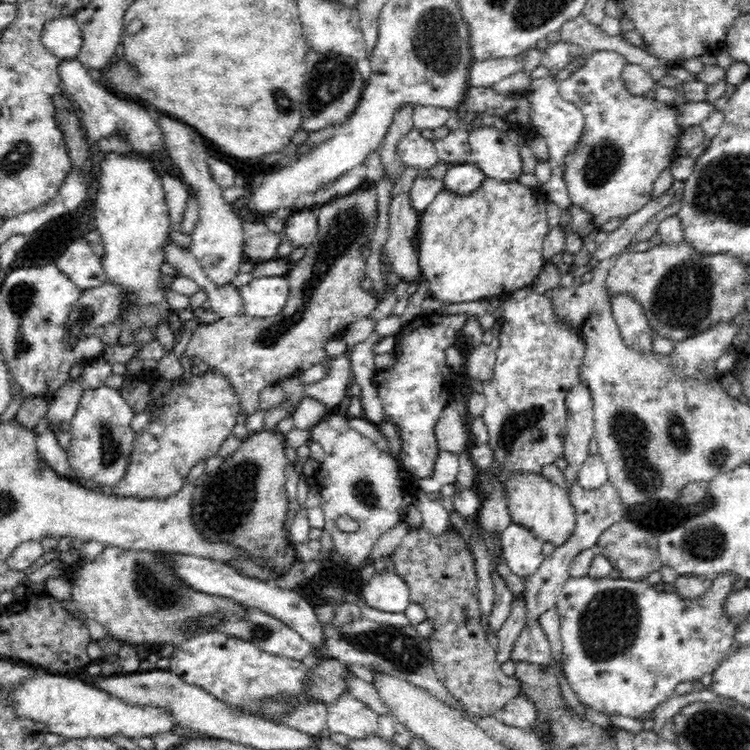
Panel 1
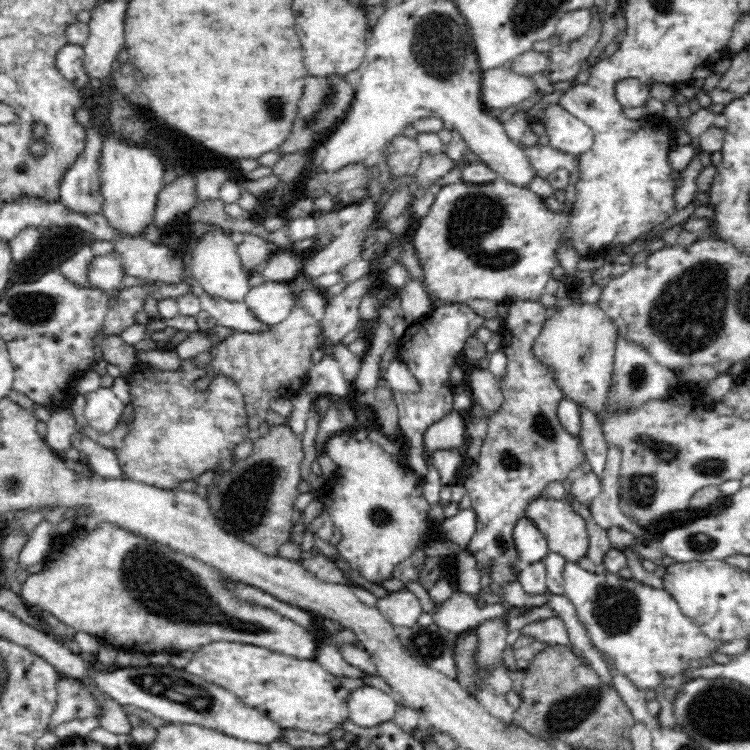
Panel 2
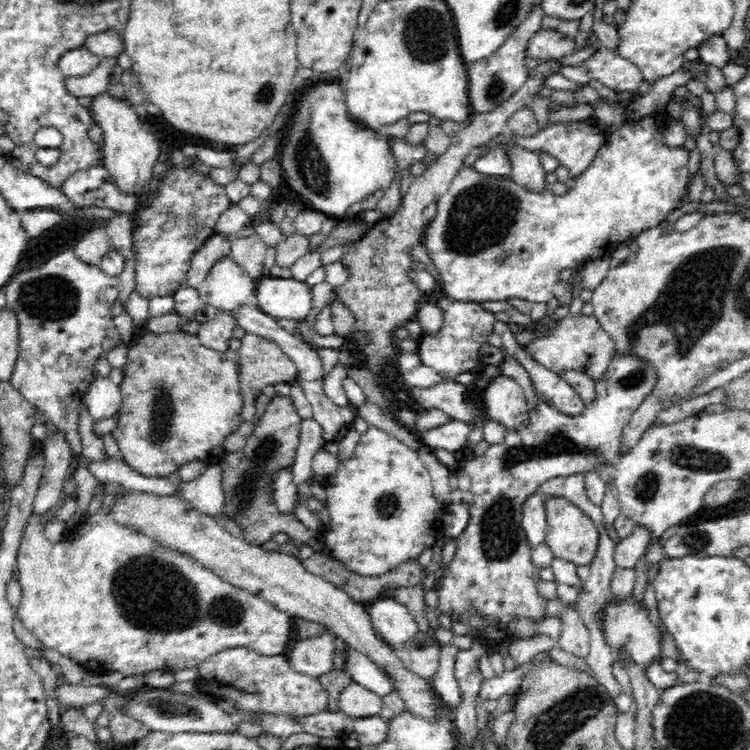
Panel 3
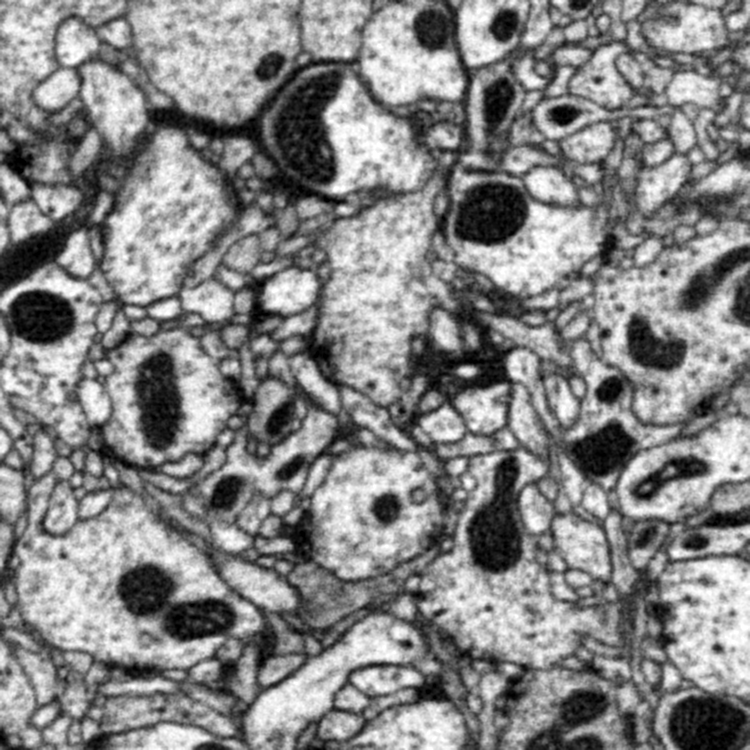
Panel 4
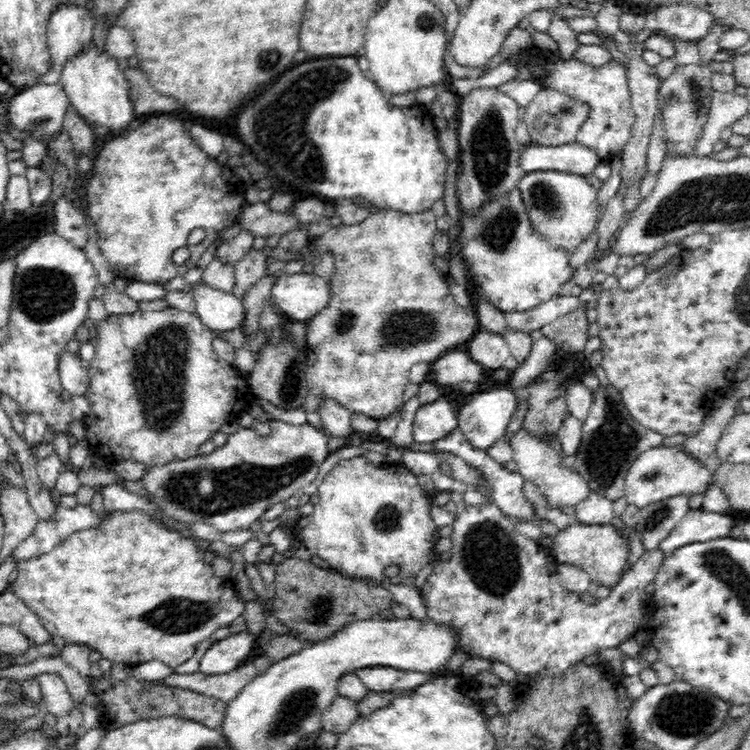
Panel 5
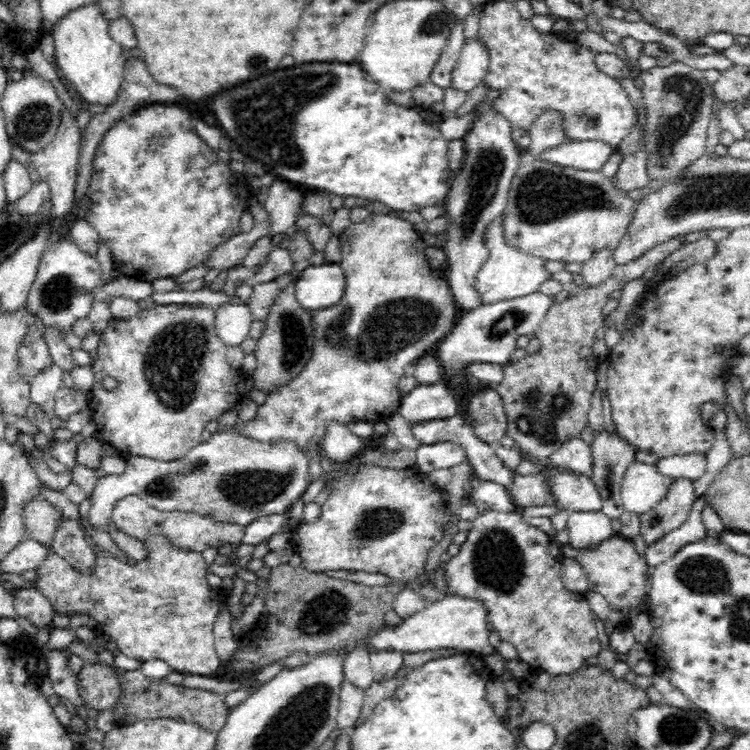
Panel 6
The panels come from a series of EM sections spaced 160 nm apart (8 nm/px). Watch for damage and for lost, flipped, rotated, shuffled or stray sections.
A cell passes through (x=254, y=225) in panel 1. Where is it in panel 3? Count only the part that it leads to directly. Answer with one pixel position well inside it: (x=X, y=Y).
(x=250, y=254)

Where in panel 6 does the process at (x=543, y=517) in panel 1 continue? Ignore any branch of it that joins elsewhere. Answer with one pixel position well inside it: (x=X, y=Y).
(x=614, y=568)

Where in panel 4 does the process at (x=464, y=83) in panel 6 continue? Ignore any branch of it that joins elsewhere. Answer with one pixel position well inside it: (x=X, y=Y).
(x=490, y=24)

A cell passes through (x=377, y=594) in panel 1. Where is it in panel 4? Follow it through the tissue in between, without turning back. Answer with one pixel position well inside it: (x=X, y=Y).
(x=272, y=724)

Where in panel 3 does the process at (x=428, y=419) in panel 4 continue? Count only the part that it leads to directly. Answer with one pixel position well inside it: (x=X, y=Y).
(x=452, y=436)

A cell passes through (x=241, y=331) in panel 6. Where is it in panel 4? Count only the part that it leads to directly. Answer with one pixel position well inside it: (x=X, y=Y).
(x=215, y=304)

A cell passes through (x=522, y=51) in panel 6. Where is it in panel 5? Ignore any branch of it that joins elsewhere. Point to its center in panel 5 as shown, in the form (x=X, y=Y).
(x=610, y=122)

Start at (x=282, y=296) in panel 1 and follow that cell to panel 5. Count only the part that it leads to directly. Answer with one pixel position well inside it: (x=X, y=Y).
(x=299, y=297)

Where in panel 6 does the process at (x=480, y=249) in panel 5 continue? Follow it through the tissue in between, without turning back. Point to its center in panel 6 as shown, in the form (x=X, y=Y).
(x=508, y=274)

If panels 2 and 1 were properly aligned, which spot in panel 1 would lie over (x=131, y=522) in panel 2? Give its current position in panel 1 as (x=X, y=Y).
(x=127, y=530)

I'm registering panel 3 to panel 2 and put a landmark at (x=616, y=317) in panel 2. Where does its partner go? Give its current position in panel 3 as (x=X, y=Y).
(x=621, y=310)

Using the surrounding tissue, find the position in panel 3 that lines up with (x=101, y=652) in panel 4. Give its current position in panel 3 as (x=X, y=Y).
(x=103, y=658)

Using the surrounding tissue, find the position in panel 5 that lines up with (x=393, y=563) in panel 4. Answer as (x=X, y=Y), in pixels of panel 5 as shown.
(x=392, y=565)

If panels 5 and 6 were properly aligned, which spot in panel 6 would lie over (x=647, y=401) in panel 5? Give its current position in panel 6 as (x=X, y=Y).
(x=644, y=405)

